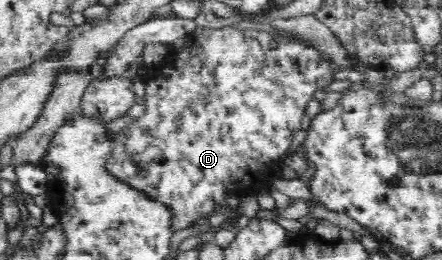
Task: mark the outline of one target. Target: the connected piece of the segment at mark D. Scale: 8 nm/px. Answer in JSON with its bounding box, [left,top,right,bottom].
[103,27,335,233]

